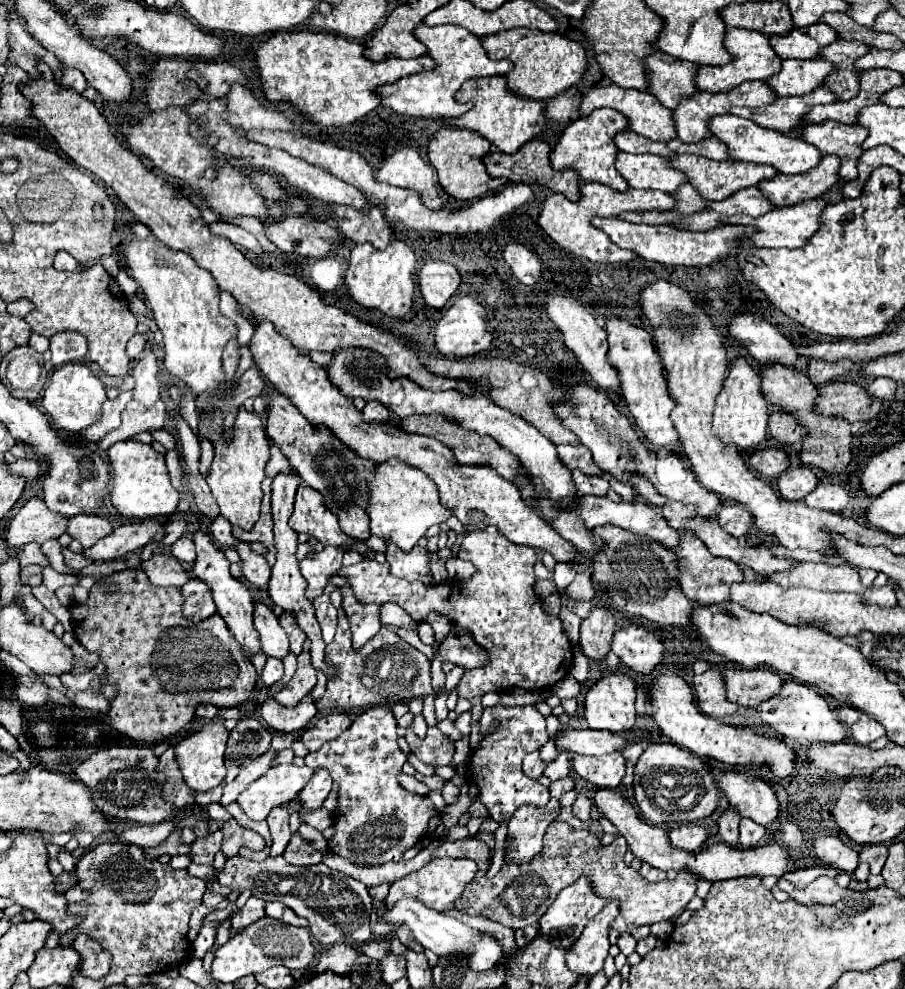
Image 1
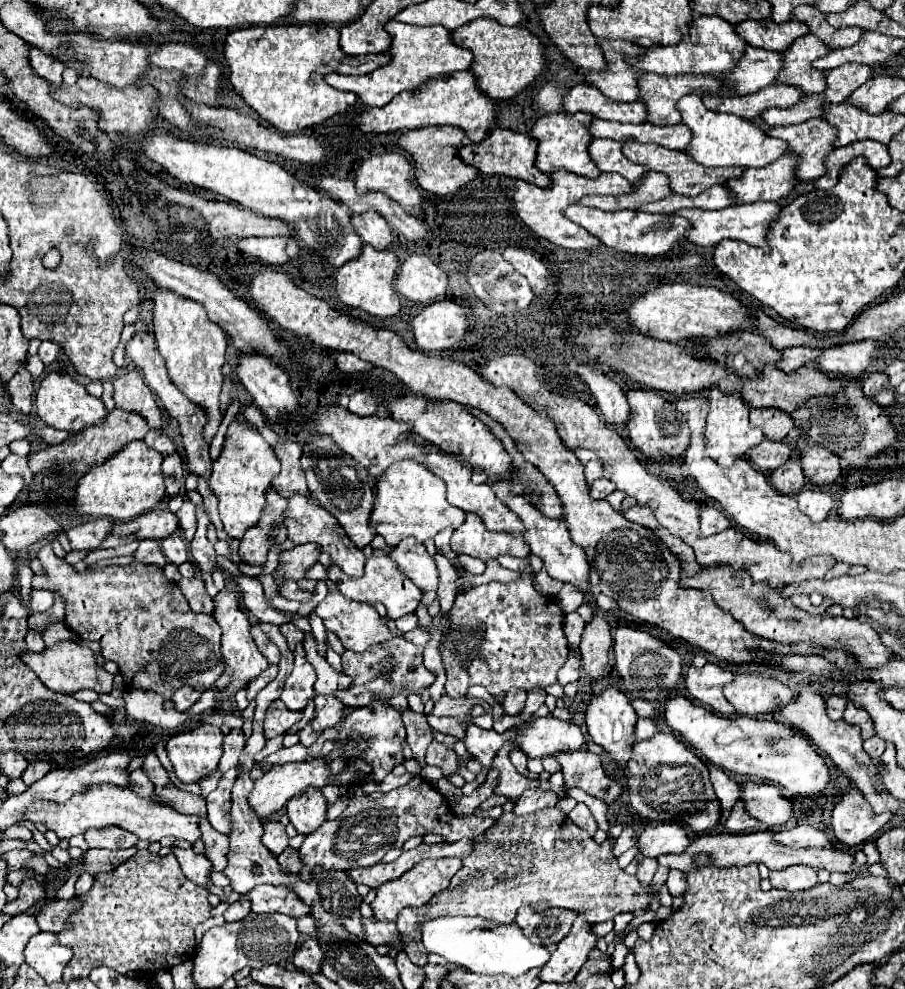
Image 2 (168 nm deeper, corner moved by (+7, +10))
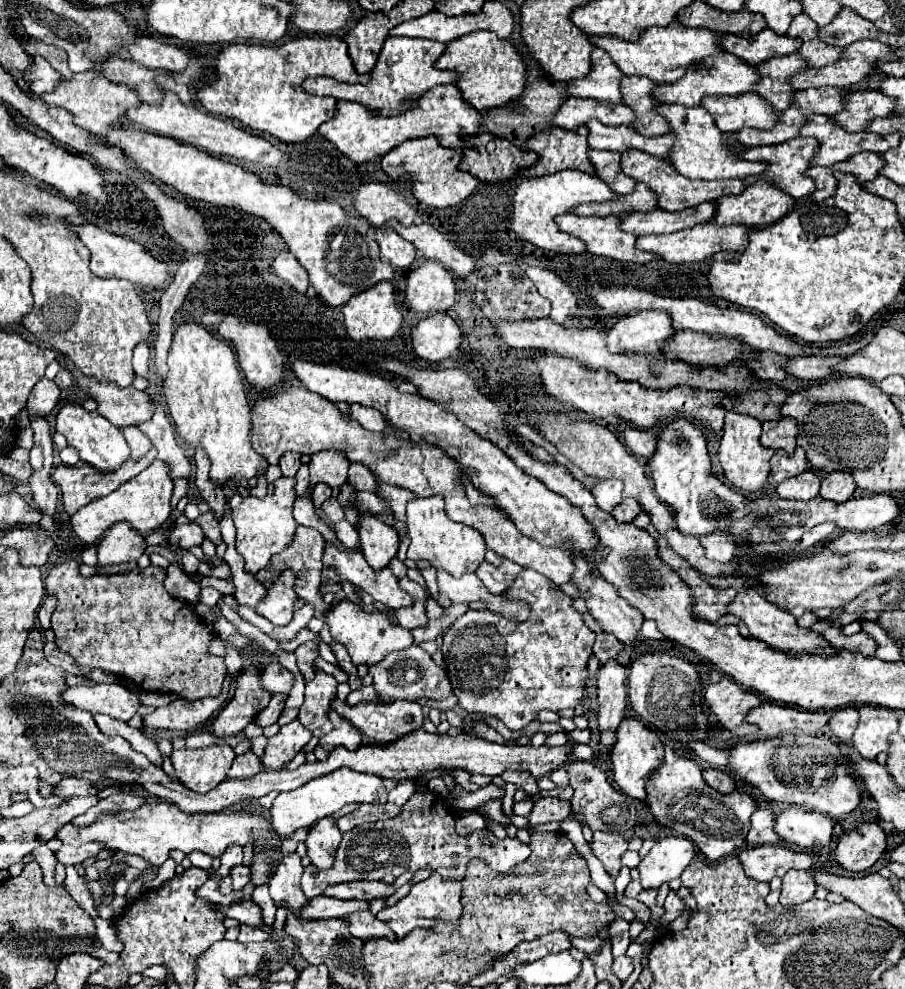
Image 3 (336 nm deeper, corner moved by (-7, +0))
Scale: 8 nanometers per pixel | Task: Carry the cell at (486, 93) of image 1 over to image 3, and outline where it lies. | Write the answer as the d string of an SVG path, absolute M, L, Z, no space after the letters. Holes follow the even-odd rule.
M455 83L451 85L437 85L423 93L413 105L409 105L403 113L383 117L377 115L377 111L371 111L369 107L361 103L351 103L351 101L337 101L337 109L333 119L325 121L317 133L327 139L329 143L335 145L337 151L341 151L347 159L353 163L365 163L369 159L381 157L391 147L397 147L399 143L407 139L417 139L417 137L437 137L439 145L451 147L451 149L463 149L465 141L463 135L475 135L479 133L479 123L481 123L481 113L467 105L461 99L461 93Z

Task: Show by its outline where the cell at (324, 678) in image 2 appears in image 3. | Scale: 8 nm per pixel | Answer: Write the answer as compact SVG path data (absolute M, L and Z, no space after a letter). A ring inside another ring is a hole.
M333 699L333 709L349 719L365 737L369 737L371 741L375 743L393 743L417 729L423 727L423 713L421 713L421 705L415 703L415 701L391 701L391 703L369 703L369 701L361 701L357 703L355 707L347 705L345 701L339 701L339 699Z

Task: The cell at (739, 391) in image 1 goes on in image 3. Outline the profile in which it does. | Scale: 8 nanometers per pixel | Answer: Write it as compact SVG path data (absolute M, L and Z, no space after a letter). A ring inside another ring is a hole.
M729 411L725 417L725 427L723 427L723 437L721 437L721 445L719 445L719 463L723 467L723 475L727 477L727 481L747 493L757 493L761 489L767 487L767 477L771 473L769 467L769 459L773 457L773 449L765 449L759 443L761 437L761 423L751 417L751 415L741 415L735 411Z

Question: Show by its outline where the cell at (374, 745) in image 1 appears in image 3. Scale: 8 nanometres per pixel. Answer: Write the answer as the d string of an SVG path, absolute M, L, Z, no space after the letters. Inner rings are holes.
M417 791L403 807L401 817L395 819L387 819L387 821L377 821L375 825L359 825L353 831L343 835L343 841L337 849L337 857L335 857L335 865L327 871L319 871L315 865L309 865L301 877L301 889L307 897L319 897L325 887L337 884L337 881L357 881L357 879L367 879L367 877L379 877L377 871L383 871L381 875L385 875L387 871L391 871L393 877L403 875L405 871L419 871L419 869L429 869L433 873L439 873L443 879L447 881L461 881L465 879L465 869L469 865L469 861L481 859L483 863L487 863L493 871L509 871L513 869L517 863L523 863L527 859L527 855L531 855L529 845L523 845L519 839L495 839L489 831L481 829L471 833L469 837L459 837L455 831L455 817L451 815L451 809L447 807L447 803L443 801L443 797L435 795L435 793L421 793Z

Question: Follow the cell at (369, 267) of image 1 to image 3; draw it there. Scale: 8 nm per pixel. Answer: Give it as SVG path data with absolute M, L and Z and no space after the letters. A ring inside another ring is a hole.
M383 281L383 283L375 285L369 291L353 295L349 299L349 303L343 307L343 317L345 317L343 323L345 323L347 335L353 341L367 341L367 339L385 341L385 339L391 339L399 331L399 327L403 323L403 313L401 313L401 307L397 305L393 283Z

